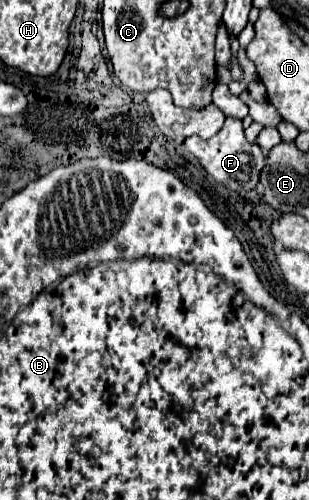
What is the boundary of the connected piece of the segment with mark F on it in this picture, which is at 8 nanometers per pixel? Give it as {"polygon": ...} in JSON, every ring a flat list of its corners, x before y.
{"polygon":[[227,118,223,128,209,140,201,140,199,136,189,136,185,140,185,148,201,162,201,166,225,188,229,190,253,190,259,182,261,168,265,166,265,154,257,144,249,144,243,126,235,118]]}

